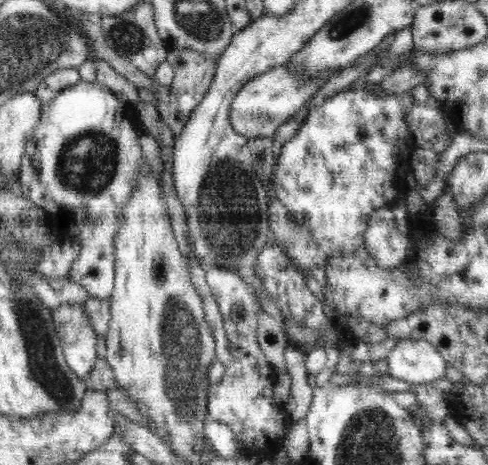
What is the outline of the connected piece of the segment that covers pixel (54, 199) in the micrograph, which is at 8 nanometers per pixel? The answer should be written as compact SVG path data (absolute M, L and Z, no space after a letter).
M97 81L93 83L75 83L61 91L53 101L42 105L40 123L34 131L33 139L27 143L25 155L21 157L18 175L18 192L27 200L42 207L47 217L54 212L69 216L68 236L81 244L79 257L73 261L66 277L78 283L89 292L91 298L110 298L114 286L115 254L113 240L117 232L117 223L121 219L121 208L128 200L136 183L140 180L140 169L144 163L142 147L135 133L135 125L125 117L125 103L107 87Z

